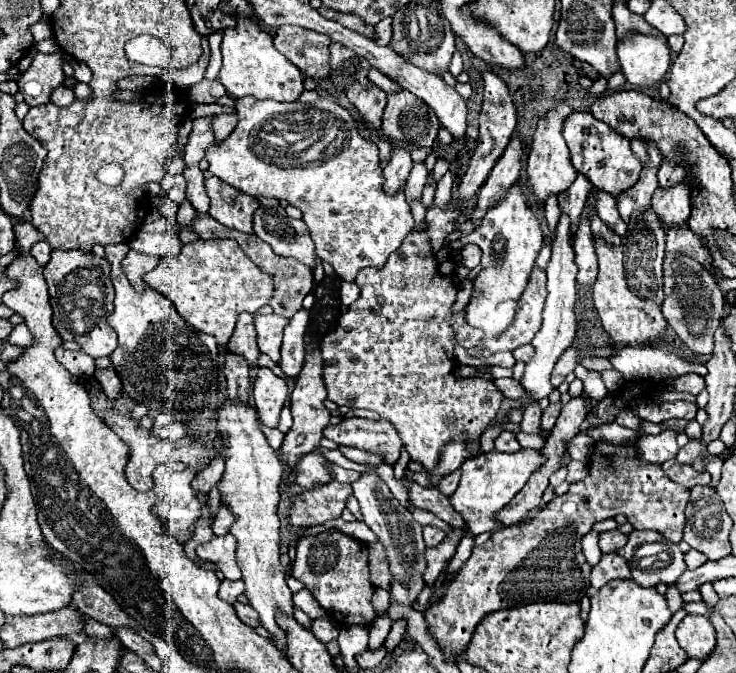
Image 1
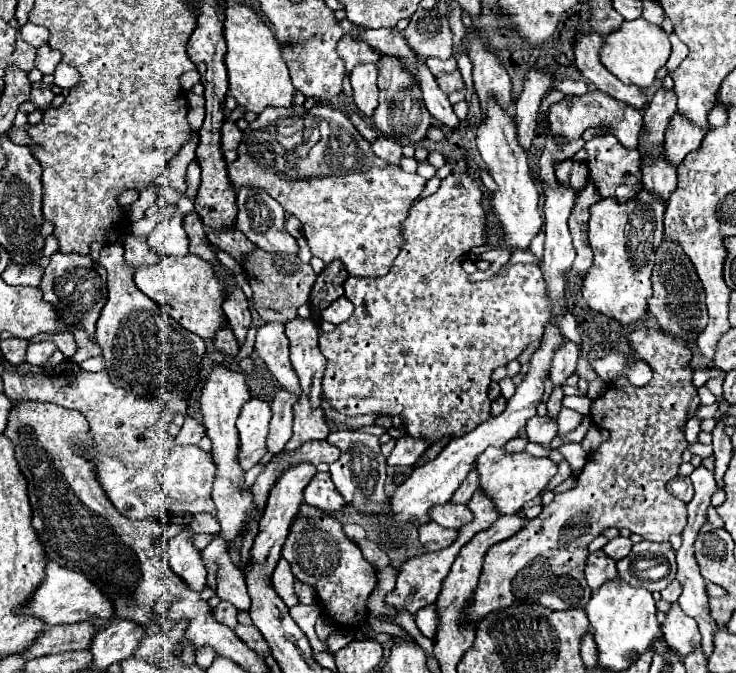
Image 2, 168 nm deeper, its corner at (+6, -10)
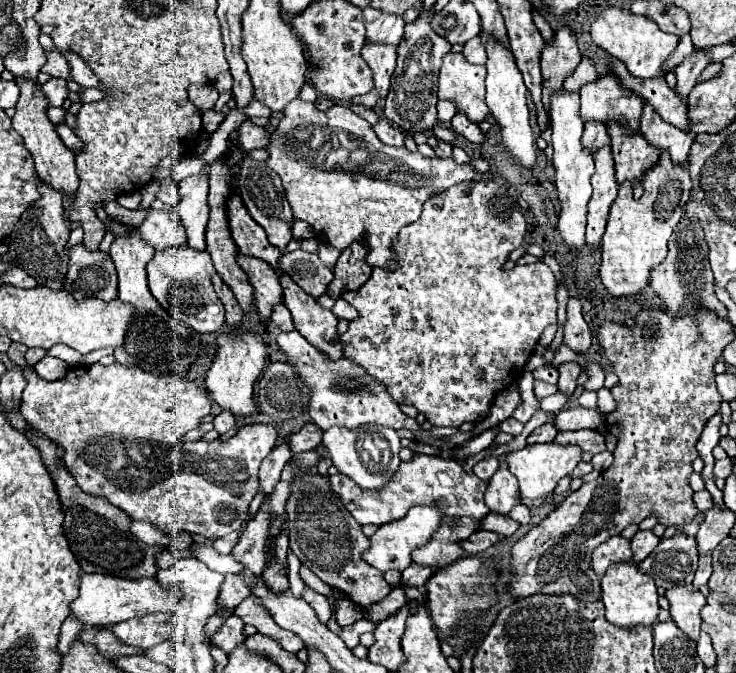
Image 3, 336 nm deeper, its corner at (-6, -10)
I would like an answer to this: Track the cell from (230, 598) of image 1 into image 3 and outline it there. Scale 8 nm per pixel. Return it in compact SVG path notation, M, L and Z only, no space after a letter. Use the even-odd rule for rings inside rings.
M236 616L228 618L228 622L224 622L220 626L220 630L210 638L210 644L220 648L222 652L230 654L240 642L246 640L246 636L242 634L242 628L244 628L244 622L240 622L240 618L236 618Z

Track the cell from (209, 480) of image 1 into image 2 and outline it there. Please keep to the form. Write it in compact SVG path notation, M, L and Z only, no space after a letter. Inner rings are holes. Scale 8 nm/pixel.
M200 512L200 514L194 514L192 522L190 522L190 528L194 528L194 532L206 532L206 534L218 534L220 532L220 526L218 526L218 518L210 512Z

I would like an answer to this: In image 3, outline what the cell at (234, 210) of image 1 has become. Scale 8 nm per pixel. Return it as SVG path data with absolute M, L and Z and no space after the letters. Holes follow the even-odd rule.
M238 254L240 268L248 274L248 280L254 288L256 296L256 310L260 316L260 322L270 322L270 314L276 304L282 304L282 290L278 278L272 274L270 266L264 266L258 258L244 258Z

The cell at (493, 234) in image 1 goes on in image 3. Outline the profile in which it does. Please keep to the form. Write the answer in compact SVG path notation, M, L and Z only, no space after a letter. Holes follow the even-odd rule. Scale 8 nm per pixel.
M488 40L486 42L486 104L492 112L492 116L496 118L498 126L500 126L500 136L502 136L502 144L506 146L508 154L518 160L524 168L532 168L536 162L536 144L532 138L532 128L530 128L530 120L528 120L528 102L526 102L526 86L522 80L522 74L518 70L518 66L514 64L514 56L508 48L504 48L504 44Z

